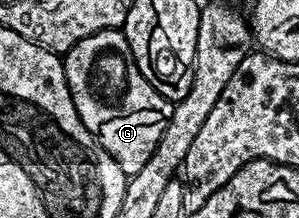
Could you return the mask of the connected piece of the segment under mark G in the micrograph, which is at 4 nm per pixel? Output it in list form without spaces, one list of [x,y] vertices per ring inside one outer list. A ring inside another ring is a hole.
[[[107,29],[106,31],[98,31],[94,35],[90,35],[86,39],[82,39],[73,49],[68,50],[62,57],[64,63],[64,74],[68,80],[70,87],[70,95],[74,99],[74,107],[78,111],[78,115],[82,119],[82,123],[86,127],[86,131],[90,131],[96,136],[96,142],[107,151],[118,163],[118,167],[122,167],[122,171],[126,174],[134,174],[142,171],[142,167],[146,167],[146,161],[150,159],[150,155],[154,155],[154,149],[158,147],[158,143],[162,139],[162,133],[166,131],[166,127],[172,118],[173,102],[167,101],[165,97],[153,87],[147,79],[142,75],[142,71],[138,71],[134,55],[130,51],[130,43],[125,39],[123,32],[120,29]]]

